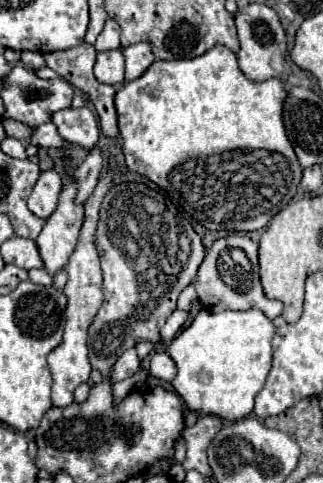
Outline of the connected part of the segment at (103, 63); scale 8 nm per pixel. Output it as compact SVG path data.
M106 50L100 52L96 58L94 74L98 82L104 84L124 84L124 54L122 50Z

